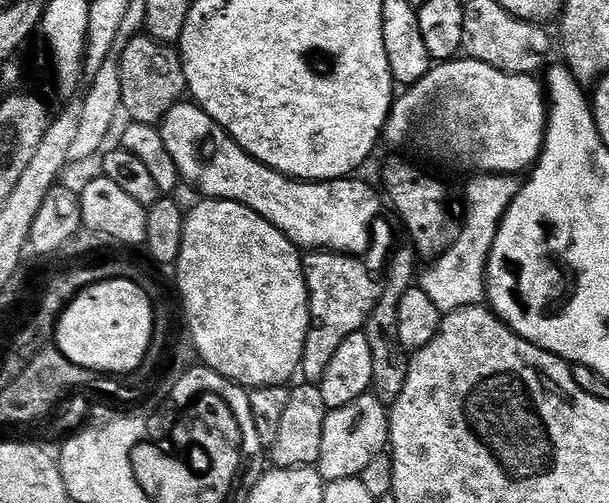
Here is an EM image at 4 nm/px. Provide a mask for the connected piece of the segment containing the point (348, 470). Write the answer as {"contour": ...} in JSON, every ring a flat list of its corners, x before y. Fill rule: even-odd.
{"contour":[[375,393,358,397,345,407,334,407,324,419,322,453,318,470,328,483,360,477,374,457,385,454,388,442,388,412,385,400]]}

